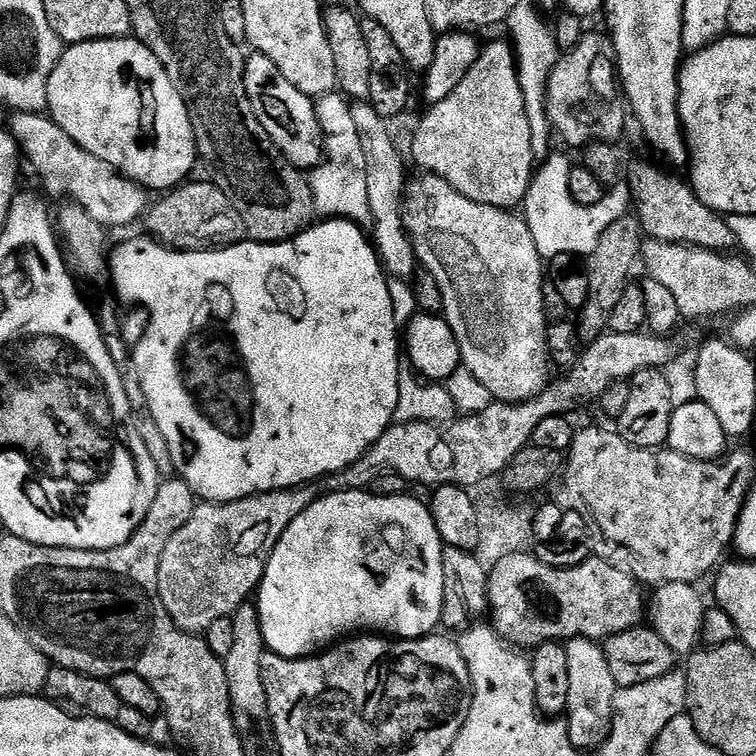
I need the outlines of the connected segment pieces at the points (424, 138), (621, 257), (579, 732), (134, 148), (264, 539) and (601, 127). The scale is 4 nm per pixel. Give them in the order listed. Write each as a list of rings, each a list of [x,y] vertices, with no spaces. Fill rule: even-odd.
[[[507,39],[496,40],[493,44],[485,43],[466,78],[462,78],[462,82],[450,90],[445,100],[431,105],[427,111],[412,136],[412,156],[420,170],[442,178],[454,186],[458,194],[479,204],[505,210],[523,205],[524,195],[532,184],[534,161],[530,150],[530,122],[526,118],[526,102],[522,98],[522,86],[518,86],[516,53]]]
[[[629,214],[618,218],[602,238],[598,238],[598,246],[586,258],[586,275],[588,277],[588,293],[584,307],[579,309],[578,336],[581,341],[591,342],[609,331],[608,323],[614,314],[614,306],[622,299],[622,294],[630,286],[628,275],[632,267],[638,264],[642,256],[642,241],[645,239],[644,227],[636,219],[635,215]]]
[[[577,638],[567,641],[566,666],[570,666],[570,692],[566,713],[568,737],[574,747],[592,750],[604,743],[610,731],[618,689],[610,668],[606,666],[604,649],[595,640]]]
[[[87,40],[84,44],[65,47],[54,74],[50,74],[46,112],[74,142],[78,142],[78,146],[143,188],[171,190],[185,183],[192,167],[198,164],[196,139],[186,102],[178,94],[174,82],[170,82],[162,62],[154,58],[141,40]]]
[[[312,486],[285,488],[261,492],[259,496],[248,496],[245,500],[235,500],[229,504],[204,502],[196,507],[186,526],[182,526],[182,530],[178,530],[174,538],[166,542],[158,566],[158,594],[162,598],[162,606],[166,606],[170,618],[182,631],[189,634],[207,633],[211,624],[216,624],[219,620],[227,621],[241,605],[249,601],[259,589],[264,568],[268,565],[268,555],[272,553],[290,522],[294,522],[298,514],[305,512],[318,499],[318,492],[314,489]]]
[[[589,31],[580,39],[578,46],[574,46],[574,50],[561,55],[548,79],[548,117],[552,127],[570,143],[579,146],[593,142],[616,142],[624,132],[624,112],[626,116],[626,101],[616,71],[616,52],[612,48],[611,39],[607,35],[599,36]]]

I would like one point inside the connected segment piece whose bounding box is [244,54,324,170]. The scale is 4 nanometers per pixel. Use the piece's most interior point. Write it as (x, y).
(289, 116)

